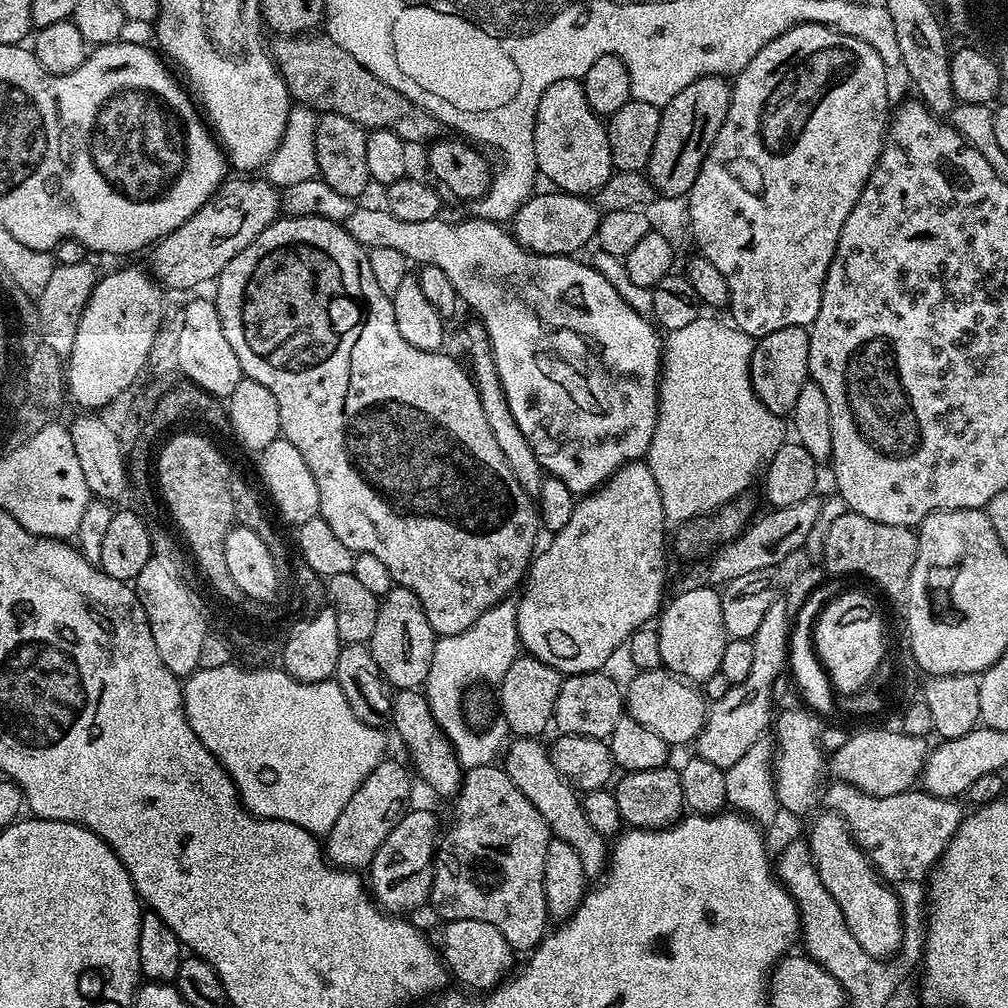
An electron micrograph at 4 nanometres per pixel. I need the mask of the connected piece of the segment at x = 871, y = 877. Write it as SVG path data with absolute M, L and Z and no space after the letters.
M831 815L818 817L806 835L812 861L826 890L834 902L838 902L838 910L842 910L842 918L850 934L854 934L858 946L862 946L862 950L871 956L891 957L894 950L899 949L904 937L904 919L900 917L900 903L896 893L880 879L867 852L856 845L843 816Z

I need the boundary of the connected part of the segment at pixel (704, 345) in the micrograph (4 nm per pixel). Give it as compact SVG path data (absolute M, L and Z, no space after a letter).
M701 314L690 326L682 326L682 330L674 330L667 333L662 340L662 367L660 370L660 397L658 398L658 415L654 426L654 438L650 438L646 463L650 474L654 474L654 482L658 482L658 494L662 494L662 510L665 521L669 525L683 526L689 520L697 516L706 516L716 511L723 504L731 504L733 500L743 497L744 491L752 484L752 479L757 479L758 473L765 467L766 461L770 459L786 442L785 417L775 416L762 402L758 402L758 396L754 394L750 382L750 358L752 357L753 337L747 336L739 328L731 323L723 324L720 320L711 320L711 315Z

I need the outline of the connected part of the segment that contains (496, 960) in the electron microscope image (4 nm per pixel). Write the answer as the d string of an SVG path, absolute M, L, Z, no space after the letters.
M449 920L443 927L440 944L438 940L440 958L449 973L455 979L457 976L466 987L491 990L513 971L514 949L508 945L506 938L502 938L502 934L498 934L498 930L494 930L494 926L490 926L490 922Z

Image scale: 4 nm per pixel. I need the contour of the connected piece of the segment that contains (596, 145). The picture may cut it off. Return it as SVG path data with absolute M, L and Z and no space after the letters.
M562 79L546 88L538 102L535 114L534 154L537 171L553 183L559 191L588 196L601 189L613 175L612 155L607 125L597 116L586 99L580 80Z

